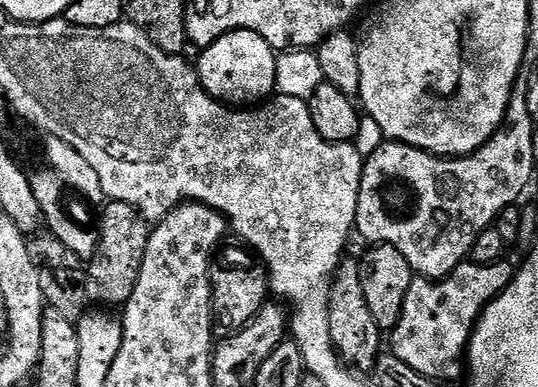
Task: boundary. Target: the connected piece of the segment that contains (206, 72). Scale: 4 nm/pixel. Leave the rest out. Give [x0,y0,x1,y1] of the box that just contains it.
[196,28,278,102]

